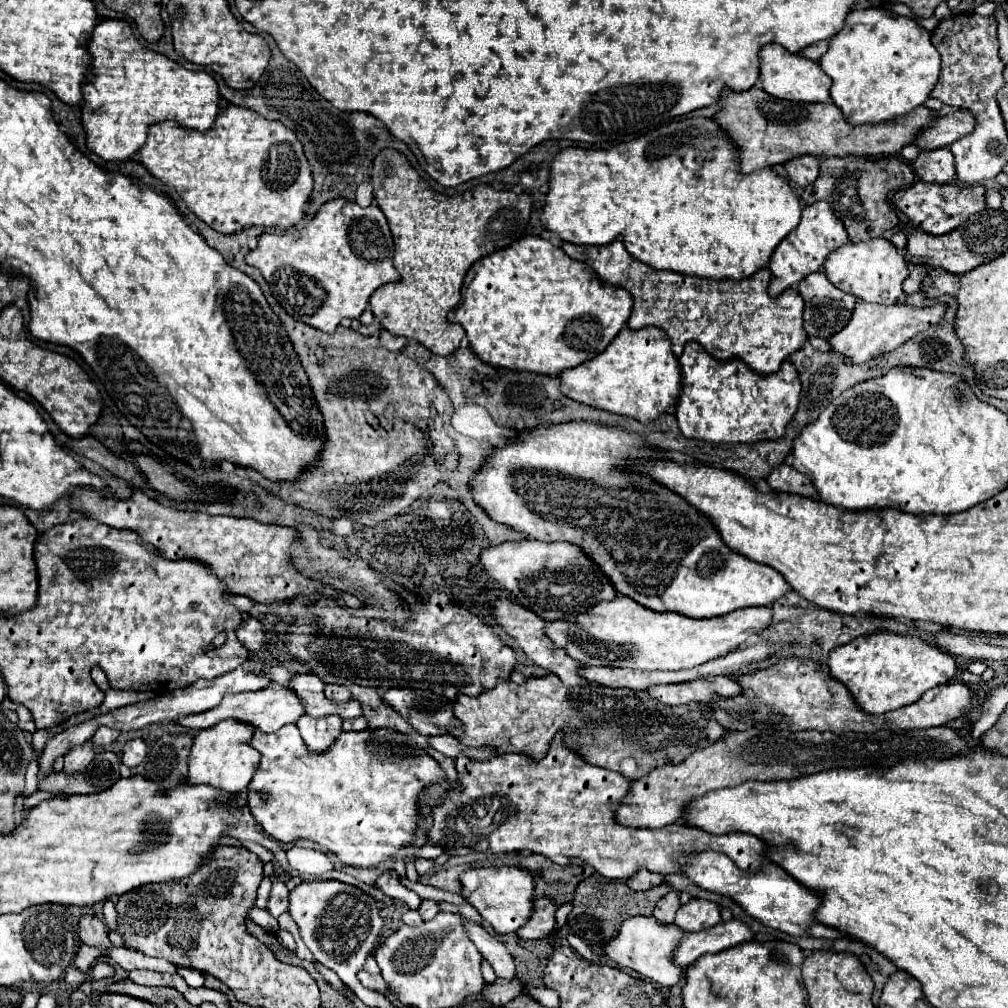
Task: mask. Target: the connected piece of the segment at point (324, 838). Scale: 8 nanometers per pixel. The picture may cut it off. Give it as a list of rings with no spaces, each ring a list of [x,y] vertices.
[[[287,724],[283,728],[279,728],[277,732],[271,732],[271,734],[265,734],[261,730],[253,730],[253,736],[249,740],[249,744],[261,752],[261,762],[259,762],[259,768],[253,776],[253,780],[249,782],[247,786],[247,806],[255,818],[255,822],[263,828],[263,832],[279,842],[293,842],[293,840],[313,840],[313,842],[319,842],[323,844],[325,848],[329,848],[343,864],[351,864],[351,866],[359,866],[359,868],[369,868],[369,866],[377,866],[385,860],[391,860],[391,856],[405,848],[411,838],[413,838],[413,832],[415,832],[415,826],[417,826],[417,820],[419,820],[419,810],[417,810],[417,796],[421,794],[423,788],[435,784],[435,782],[443,782],[445,780],[445,774],[443,770],[439,768],[439,764],[423,750],[417,750],[417,748],[411,748],[409,744],[405,744],[405,736],[403,734],[397,734],[393,730],[363,730],[363,732],[341,732],[339,738],[323,752],[311,752],[305,742],[301,740],[299,736],[299,730],[295,724]]]

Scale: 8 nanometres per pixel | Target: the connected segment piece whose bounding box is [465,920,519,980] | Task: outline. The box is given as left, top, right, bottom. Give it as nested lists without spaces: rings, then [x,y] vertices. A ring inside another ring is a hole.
[[[465,920],[465,928],[469,930],[469,936],[473,938],[477,950],[483,954],[485,960],[489,960],[489,964],[493,966],[493,970],[499,978],[509,978],[509,980],[519,978],[515,958],[507,952],[507,948],[499,940],[495,940],[483,926],[479,926],[475,922]]]

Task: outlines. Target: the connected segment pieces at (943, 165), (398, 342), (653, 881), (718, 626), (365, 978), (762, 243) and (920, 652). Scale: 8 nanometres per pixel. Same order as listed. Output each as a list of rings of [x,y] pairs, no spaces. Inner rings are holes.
[[[937,148],[937,150],[921,150],[917,160],[913,162],[915,174],[923,182],[937,182],[947,184],[955,178],[955,162],[949,148]]]
[[[381,330],[381,334],[379,334],[379,342],[381,342],[383,348],[387,348],[387,350],[391,350],[391,352],[401,352],[403,346],[407,344],[407,338],[403,338],[403,336],[395,336],[395,334],[387,332],[387,330]]]
[[[643,868],[643,870],[635,872],[627,882],[629,882],[631,890],[649,890],[649,888],[661,884],[663,882],[663,876],[661,874],[655,874],[655,872],[649,872],[649,870]]]
[[[617,596],[609,602],[595,604],[583,614],[547,622],[545,634],[553,640],[557,648],[563,648],[571,658],[575,658],[581,664],[637,668],[637,670],[683,670],[683,668],[695,668],[703,662],[725,656],[733,652],[735,648],[739,648],[741,644],[757,638],[759,632],[771,624],[771,614],[773,614],[771,608],[761,606],[761,608],[741,608],[723,616],[697,620],[697,618],[689,618],[677,612],[653,612],[627,596]]]
[[[369,956],[369,958],[365,960],[363,970],[357,972],[357,980],[359,980],[365,988],[377,990],[377,992],[381,992],[385,998],[393,998],[393,994],[389,994],[389,990],[385,990],[385,982],[381,982],[381,972],[377,970],[377,964],[375,964],[375,958],[373,958],[373,956]]]
[[[685,118],[667,126],[661,126],[633,142],[627,144],[619,144],[611,150],[583,150],[583,148],[565,148],[561,150],[551,164],[551,176],[549,176],[549,192],[545,198],[545,208],[541,214],[541,224],[551,230],[559,240],[563,242],[571,242],[571,244],[581,244],[581,246],[601,246],[601,244],[609,244],[613,242],[617,236],[623,236],[625,248],[629,254],[633,254],[635,260],[655,268],[655,270],[671,270],[671,272],[679,272],[679,274],[687,274],[687,276],[699,276],[699,278],[713,278],[713,280],[721,280],[721,278],[731,278],[731,280],[743,280],[749,278],[751,274],[755,274],[757,270],[765,268],[765,264],[769,262],[773,250],[779,246],[779,242],[799,224],[801,218],[801,202],[799,198],[793,194],[791,186],[787,186],[785,180],[781,180],[771,168],[758,170],[749,174],[741,174],[739,172],[739,164],[737,164],[737,150],[731,144],[731,140],[725,136],[725,132],[711,120],[711,118]],[[691,148],[697,148],[701,152],[705,152],[705,162],[699,170],[691,172],[683,166],[683,154]]]
[[[875,632],[859,636],[853,642],[831,650],[827,660],[833,678],[851,694],[855,704],[867,714],[885,714],[895,708],[917,702],[929,688],[947,684],[955,672],[955,658],[919,638],[893,632]]]

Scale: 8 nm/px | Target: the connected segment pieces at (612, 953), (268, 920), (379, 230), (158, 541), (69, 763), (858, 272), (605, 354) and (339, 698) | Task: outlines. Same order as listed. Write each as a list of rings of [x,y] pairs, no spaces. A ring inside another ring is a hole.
[[[635,916],[635,918],[621,922],[619,932],[603,944],[603,956],[621,968],[631,968],[639,972],[641,976],[657,982],[659,986],[669,988],[669,986],[675,986],[679,978],[685,974],[685,970],[677,970],[677,966],[669,962],[669,950],[677,946],[677,938],[681,938],[681,934],[683,930],[677,930],[675,924],[661,926],[653,916],[651,918]]]
[[[256,905],[248,911],[247,918],[253,920],[268,931],[276,931],[278,929],[277,919],[273,918],[267,910],[259,909]]]
[[[345,198],[325,202],[317,210],[315,218],[301,230],[285,234],[261,234],[259,246],[245,256],[245,262],[261,270],[271,292],[277,294],[279,304],[289,316],[327,334],[333,334],[343,318],[359,318],[371,294],[379,286],[399,280],[399,272],[393,266],[393,238],[385,214],[375,204],[361,208]]]
[[[133,488],[133,494],[127,500],[117,500],[117,498],[105,498],[97,494],[95,490],[73,490],[71,492],[71,508],[81,512],[87,518],[95,518],[97,522],[103,522],[111,528],[119,530],[133,530],[139,534],[139,538],[147,544],[151,544],[163,558],[167,560],[195,560],[205,564],[225,586],[227,594],[241,594],[251,598],[253,602],[261,604],[275,604],[275,602],[285,602],[291,596],[297,594],[311,594],[317,592],[317,586],[323,586],[317,580],[305,578],[293,568],[293,562],[289,558],[289,546],[297,546],[297,532],[289,530],[285,526],[273,526],[273,524],[261,524],[257,520],[241,520],[241,518],[231,518],[231,516],[209,516],[205,512],[181,512],[169,506],[161,506],[157,500],[149,498],[141,490]]]
[[[87,740],[85,744],[79,744],[79,746],[71,746],[65,754],[65,772],[73,774],[73,772],[85,770],[85,766],[93,760],[95,752],[97,752],[97,746],[91,740]]]
[[[875,238],[861,244],[847,242],[839,250],[833,250],[825,260],[825,276],[833,286],[857,296],[863,302],[889,306],[895,304],[897,298],[903,294],[901,284],[909,276],[909,268],[905,258],[889,240]]]
[[[655,326],[637,332],[623,328],[597,358],[561,374],[561,392],[571,400],[613,414],[631,416],[639,422],[651,422],[667,412],[667,408],[675,406],[681,394],[679,390],[679,364],[671,352],[669,336]]]
[[[327,684],[323,688],[325,696],[335,702],[335,704],[341,704],[341,702],[349,702],[351,700],[351,694],[349,694],[349,688],[347,686],[339,686],[339,684]]]

